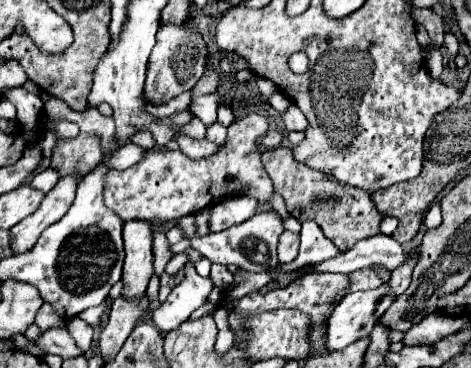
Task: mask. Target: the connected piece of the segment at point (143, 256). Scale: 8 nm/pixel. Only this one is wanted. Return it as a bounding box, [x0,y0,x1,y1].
[122,220,152,298]

